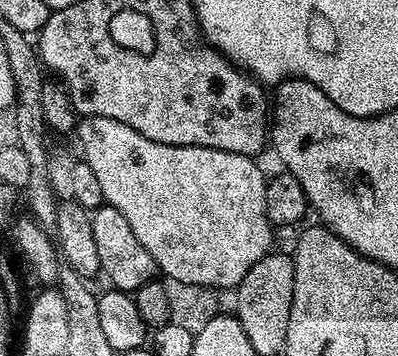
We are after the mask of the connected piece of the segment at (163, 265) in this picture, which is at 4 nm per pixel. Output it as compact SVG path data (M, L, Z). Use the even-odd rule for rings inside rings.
M105 116L84 117L78 123L78 134L79 142L83 145L82 161L87 162L89 168L93 168L93 173L97 175L97 181L101 184L104 203L117 208L117 212L121 212L121 216L125 216L125 220L129 220L129 228L133 228L133 236L137 236L137 240L141 240L145 252L149 252L149 256L153 256L156 267L166 277L184 281L186 284L214 286L217 289L230 290L238 287L241 280L245 280L245 272L249 272L249 268L253 268L253 264L257 260L261 260L266 254L272 253L271 233L273 233L273 227L271 217L267 214L268 179L263 178L263 170L258 166L258 161L255 158L246 158L237 152L225 152L208 146L157 144L153 140L141 136L141 132L137 132L117 120L109 120Z

